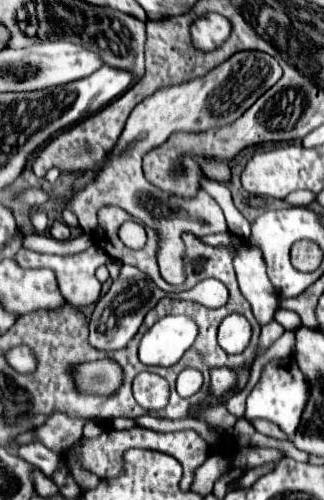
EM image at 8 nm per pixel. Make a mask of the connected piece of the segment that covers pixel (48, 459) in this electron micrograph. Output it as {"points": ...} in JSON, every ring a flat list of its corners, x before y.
{"points":[[29,443,29,445,21,445,19,447,19,457,25,459,27,463,35,465,37,469,41,469,47,477,53,475,53,471,61,465,61,455,49,451,45,445,41,443]]}

